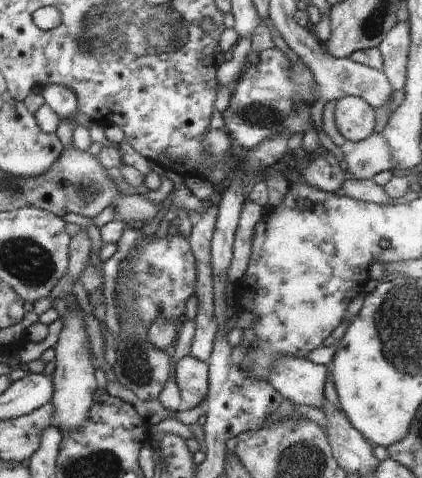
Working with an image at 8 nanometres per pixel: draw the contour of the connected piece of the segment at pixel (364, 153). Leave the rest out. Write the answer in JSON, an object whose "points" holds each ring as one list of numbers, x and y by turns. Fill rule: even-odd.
{"points":[[327,102,324,105,322,122,326,135,342,150,346,165,345,177,353,180,371,180,377,173,393,169,389,150,379,134,372,133,360,142,350,142,338,134,333,123,333,103]]}

